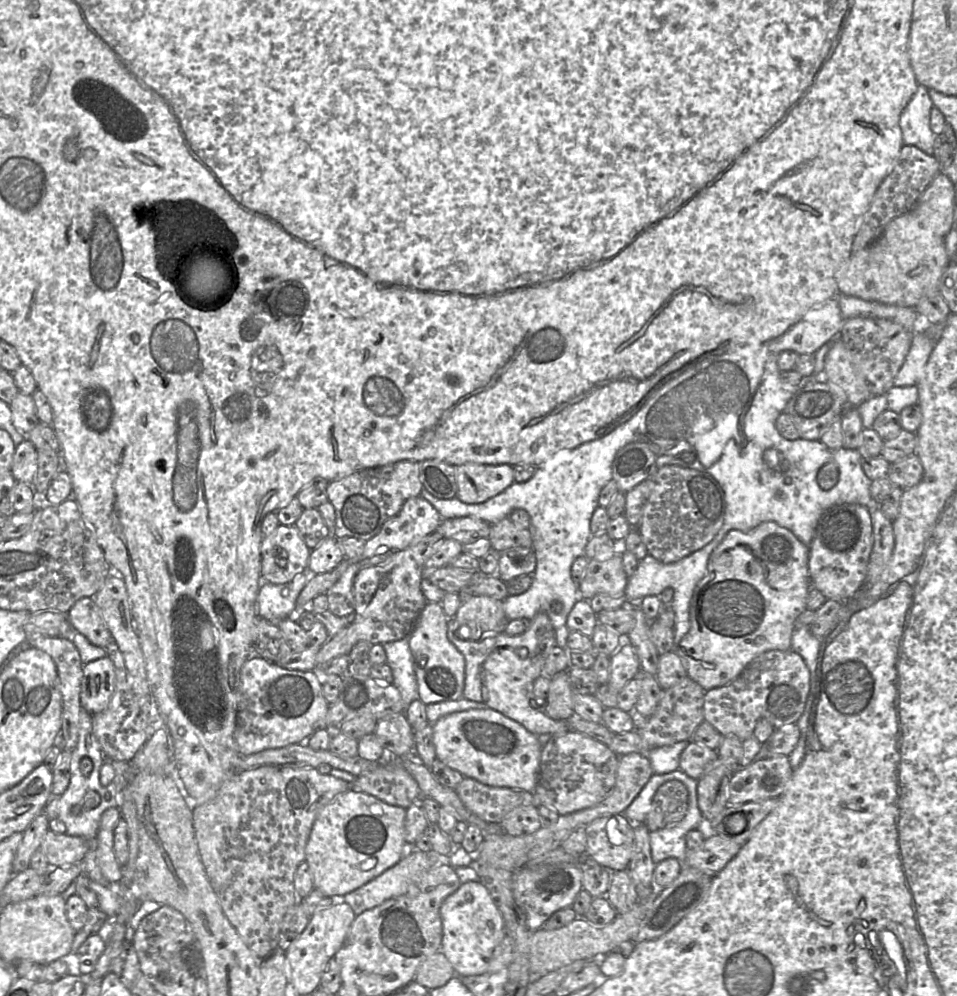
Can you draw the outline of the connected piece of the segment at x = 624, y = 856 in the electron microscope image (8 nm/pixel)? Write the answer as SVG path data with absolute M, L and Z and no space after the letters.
M623 813L601 816L586 827L586 855L611 872L628 870L634 851L634 828Z

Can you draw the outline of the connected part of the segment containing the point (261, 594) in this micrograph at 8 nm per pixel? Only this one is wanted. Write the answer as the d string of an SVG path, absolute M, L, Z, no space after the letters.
M305 571L286 584L277 585L262 580L257 597L257 615L271 623L295 617L297 598L310 578L311 574Z

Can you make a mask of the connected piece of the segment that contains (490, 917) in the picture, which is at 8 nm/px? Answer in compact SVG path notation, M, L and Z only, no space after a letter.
M469 881L449 895L440 907L440 915L443 927L442 945L440 951L446 956L459 977L480 975L487 971L494 950L506 936L503 917L494 903L487 888L480 882Z

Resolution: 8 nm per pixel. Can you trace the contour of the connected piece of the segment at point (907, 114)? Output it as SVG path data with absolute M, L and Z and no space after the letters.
M918 85L917 91L900 116L904 144L916 146L929 155L933 155L935 151L935 134L930 128L930 113L933 106L929 90Z

